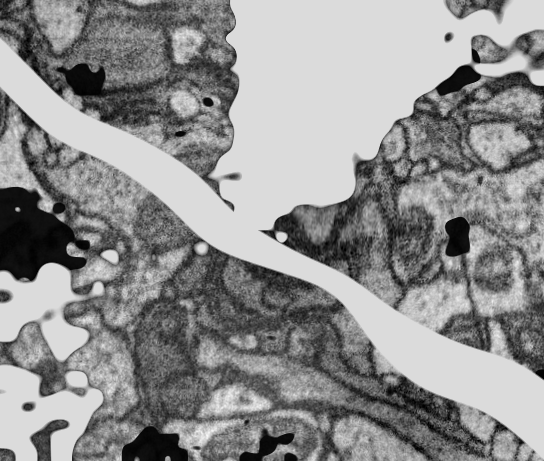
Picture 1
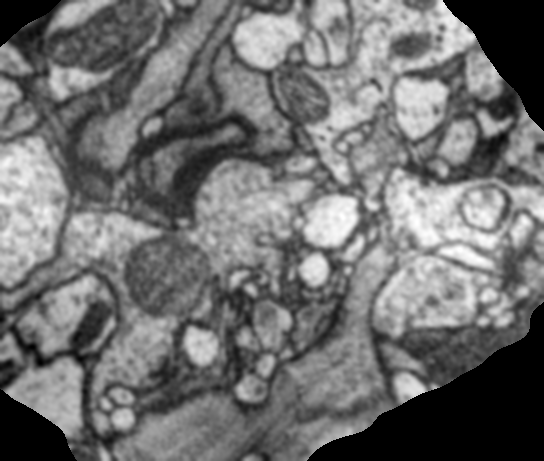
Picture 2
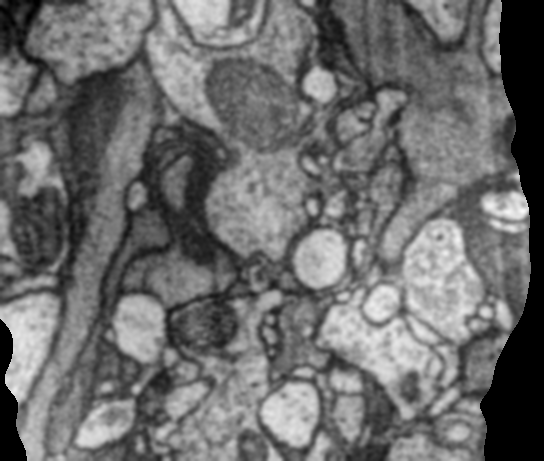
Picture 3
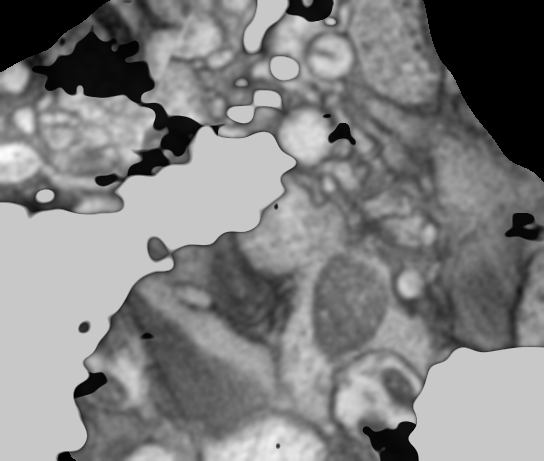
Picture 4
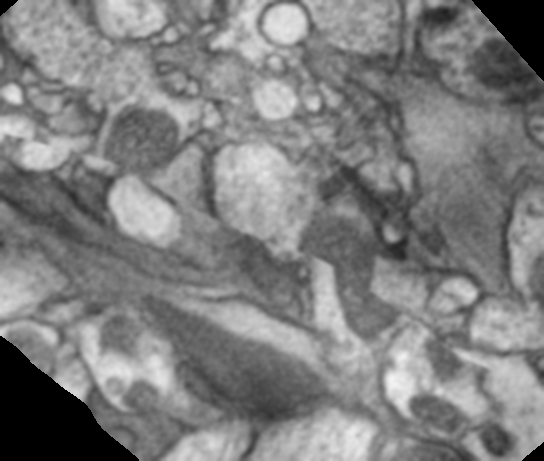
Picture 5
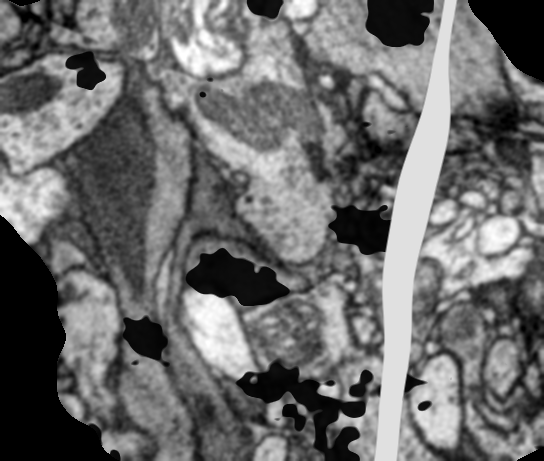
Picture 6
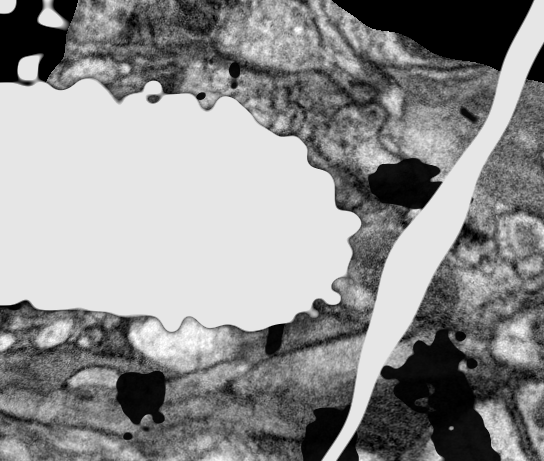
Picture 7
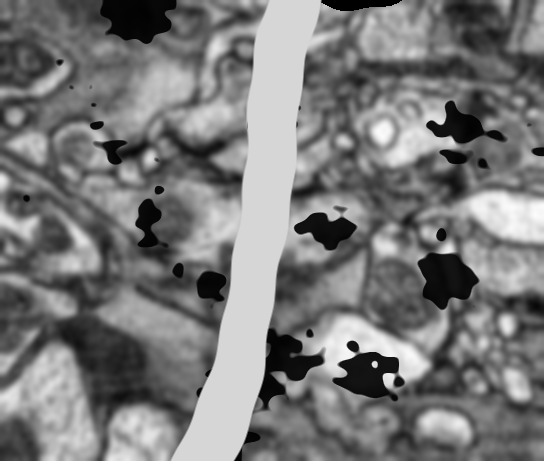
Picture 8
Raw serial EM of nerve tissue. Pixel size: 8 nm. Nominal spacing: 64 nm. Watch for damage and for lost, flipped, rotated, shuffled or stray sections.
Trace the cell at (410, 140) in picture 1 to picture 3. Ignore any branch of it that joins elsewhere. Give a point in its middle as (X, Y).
(293, 349)

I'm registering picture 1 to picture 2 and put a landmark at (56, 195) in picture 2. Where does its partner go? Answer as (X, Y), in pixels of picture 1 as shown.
(110, 353)

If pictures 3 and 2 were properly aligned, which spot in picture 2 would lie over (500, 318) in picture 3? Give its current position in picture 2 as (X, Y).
(501, 316)

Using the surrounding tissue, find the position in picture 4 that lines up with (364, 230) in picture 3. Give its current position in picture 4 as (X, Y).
(357, 131)

